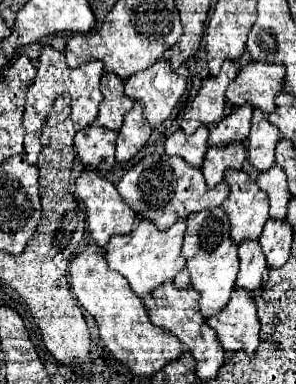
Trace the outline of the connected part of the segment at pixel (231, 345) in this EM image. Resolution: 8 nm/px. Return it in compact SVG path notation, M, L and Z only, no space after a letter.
M234 289L228 305L220 313L208 317L206 323L218 333L218 339L228 353L246 351L250 355L260 345L256 305L252 295L242 293L242 289Z

